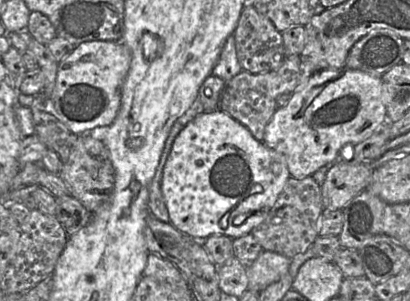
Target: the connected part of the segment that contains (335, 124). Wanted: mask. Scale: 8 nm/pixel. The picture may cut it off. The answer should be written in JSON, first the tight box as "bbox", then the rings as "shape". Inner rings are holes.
{"bbox":[263,66,389,179],"shape":[[[345,66],[325,69],[313,74],[304,86],[292,93],[287,105],[277,108],[265,128],[263,143],[269,149],[283,155],[290,177],[303,179],[312,176],[319,168],[334,163],[344,145],[355,145],[368,138],[383,121],[389,122],[382,100],[381,77]]]}

